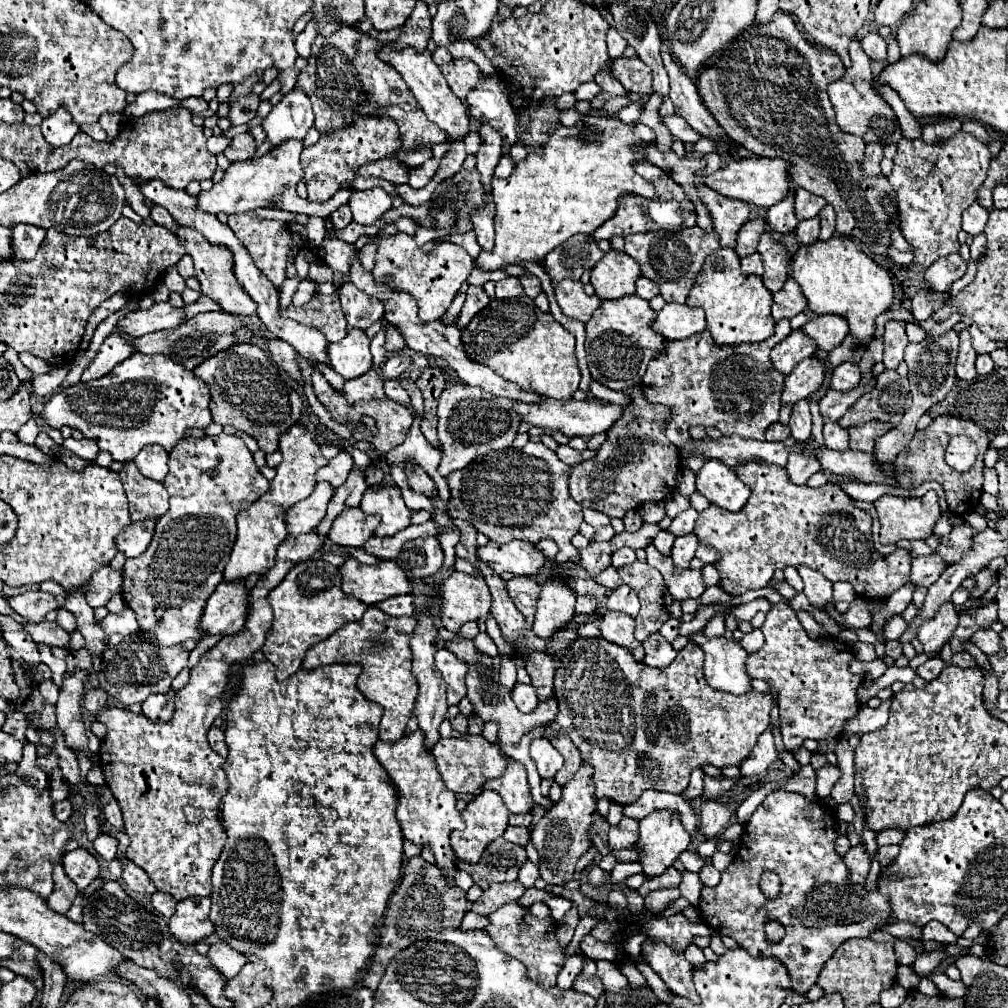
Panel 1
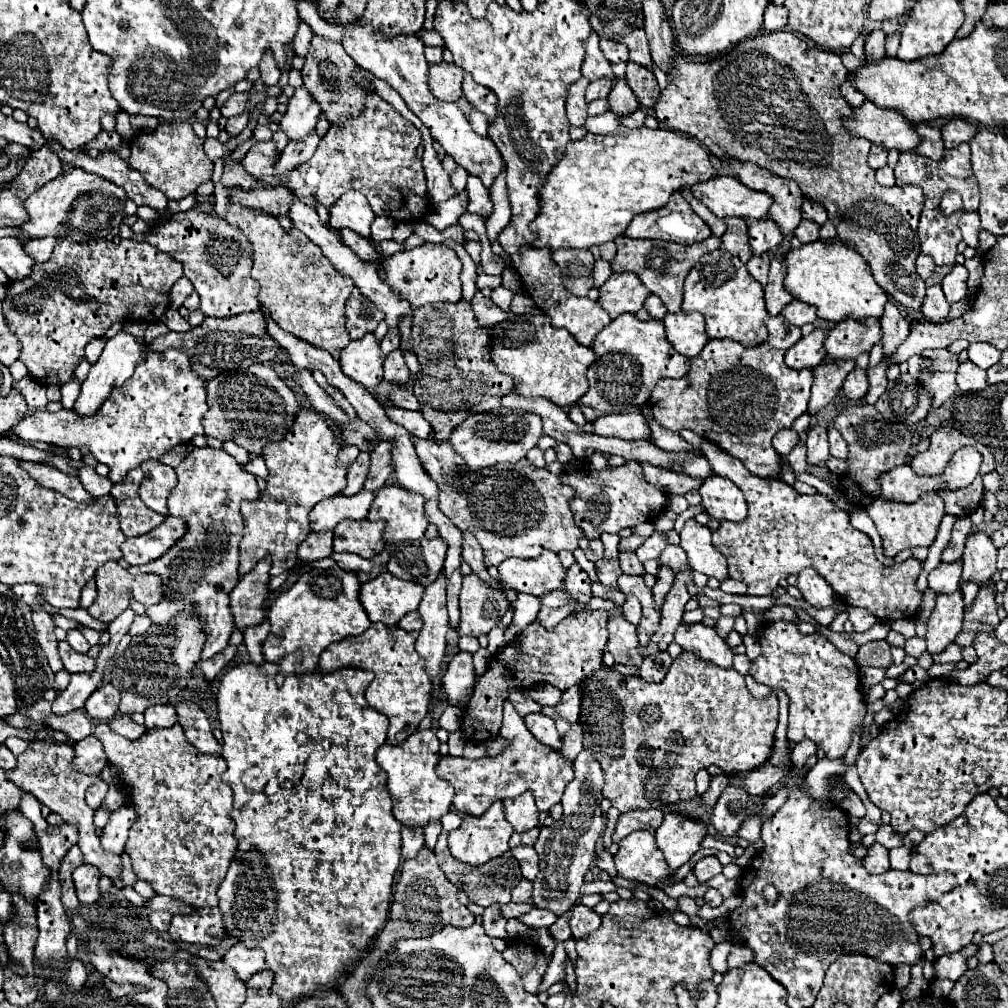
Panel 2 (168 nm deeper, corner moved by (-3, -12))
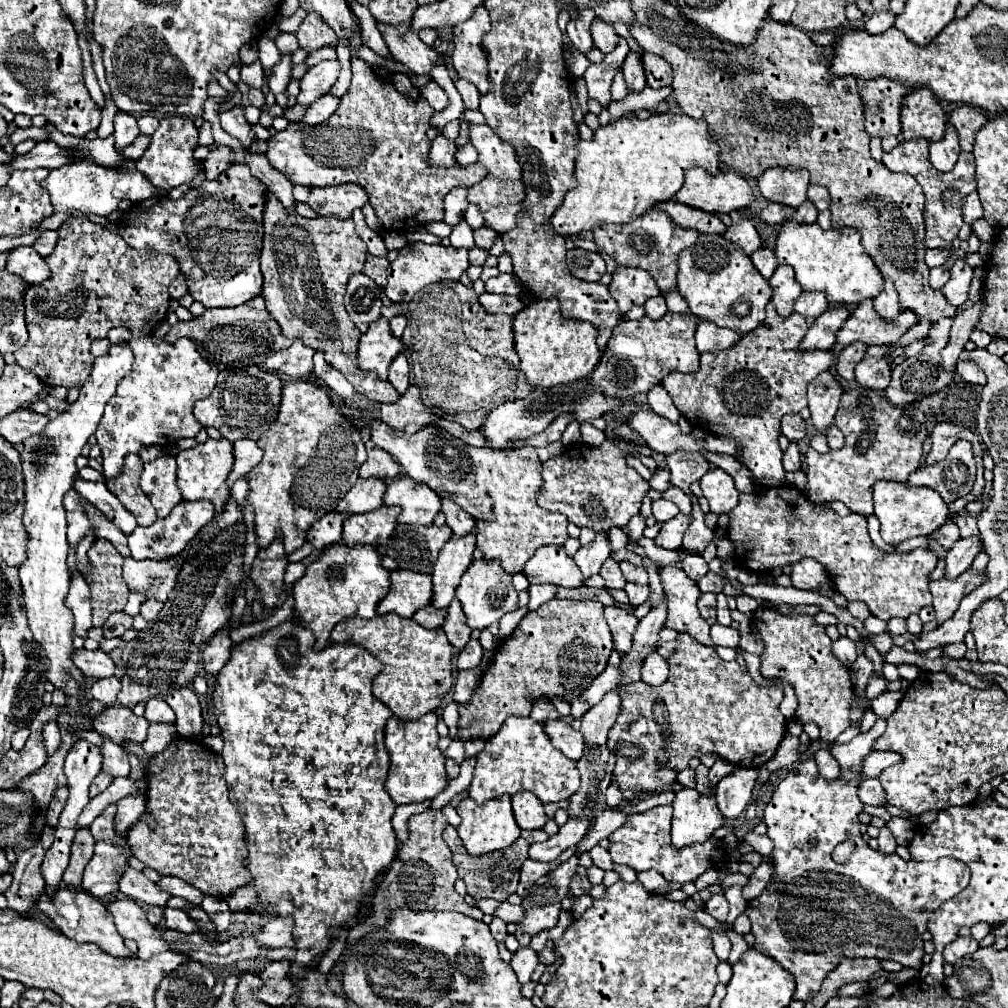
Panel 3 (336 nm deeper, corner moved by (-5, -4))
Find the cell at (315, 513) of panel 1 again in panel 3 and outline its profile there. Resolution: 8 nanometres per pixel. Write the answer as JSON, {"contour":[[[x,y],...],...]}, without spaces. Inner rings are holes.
{"contour":[[[358,479],[356,485],[346,493],[346,497],[338,503],[340,513],[368,513],[384,503],[386,483],[382,479]]]}

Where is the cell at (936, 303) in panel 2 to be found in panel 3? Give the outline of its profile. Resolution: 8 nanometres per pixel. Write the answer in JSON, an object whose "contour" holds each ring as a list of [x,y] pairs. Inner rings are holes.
{"contour":[[[932,267],[930,269],[930,287],[932,289],[942,289],[948,279],[950,279],[948,269],[944,269],[944,267]]]}

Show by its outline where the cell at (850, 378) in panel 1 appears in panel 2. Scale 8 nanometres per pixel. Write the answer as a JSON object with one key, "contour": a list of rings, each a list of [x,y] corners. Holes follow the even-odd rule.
{"contour":[[[852,369],[852,373],[848,373],[844,385],[842,385],[842,391],[848,399],[852,401],[858,401],[860,397],[866,395],[868,391],[868,379],[866,379],[866,371],[864,369]]]}

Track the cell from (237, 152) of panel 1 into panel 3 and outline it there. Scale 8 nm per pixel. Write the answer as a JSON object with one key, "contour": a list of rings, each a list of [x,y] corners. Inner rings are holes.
{"contour":[[[352,35],[350,39],[350,53],[352,53],[352,83],[350,89],[344,93],[340,107],[336,113],[326,119],[322,125],[316,127],[300,127],[290,123],[284,131],[276,133],[268,141],[268,161],[280,173],[284,173],[292,183],[300,183],[306,187],[326,187],[326,185],[340,185],[340,183],[356,183],[368,193],[368,201],[372,203],[382,227],[386,231],[412,231],[416,227],[442,221],[444,219],[444,197],[454,187],[470,187],[486,177],[486,167],[472,163],[472,165],[454,165],[454,167],[436,167],[428,165],[428,151],[432,141],[426,137],[430,127],[430,119],[434,109],[428,101],[418,95],[418,99],[410,99],[402,95],[388,77],[376,75],[366,61],[358,57],[358,49],[362,47],[362,39]]]}

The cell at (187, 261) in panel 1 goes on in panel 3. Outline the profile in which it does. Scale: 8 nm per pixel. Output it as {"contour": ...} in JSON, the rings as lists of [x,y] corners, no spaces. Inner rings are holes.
{"contour":[[[178,273],[178,277],[170,283],[170,297],[174,299],[174,301],[178,301],[186,291],[188,291],[188,287],[186,287],[186,277],[182,275],[182,273]]]}

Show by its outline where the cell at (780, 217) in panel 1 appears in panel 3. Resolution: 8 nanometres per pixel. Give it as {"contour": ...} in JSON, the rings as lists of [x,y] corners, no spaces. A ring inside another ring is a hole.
{"contour":[[[792,167],[766,169],[758,177],[758,189],[768,201],[782,203],[794,209],[806,201],[808,185],[808,173],[804,169]]]}

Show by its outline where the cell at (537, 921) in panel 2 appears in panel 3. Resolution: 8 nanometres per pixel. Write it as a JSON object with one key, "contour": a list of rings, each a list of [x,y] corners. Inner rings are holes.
{"contour":[[[504,901],[496,907],[494,917],[502,919],[504,923],[516,923],[516,921],[522,919],[522,907],[520,905],[510,905],[508,901]]]}

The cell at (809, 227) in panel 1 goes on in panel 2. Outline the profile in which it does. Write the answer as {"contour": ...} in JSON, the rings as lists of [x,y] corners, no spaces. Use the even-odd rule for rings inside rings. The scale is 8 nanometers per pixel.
{"contour":[[[802,221],[798,225],[798,229],[794,231],[794,235],[798,237],[800,243],[814,243],[816,239],[820,239],[820,227],[814,221]]]}

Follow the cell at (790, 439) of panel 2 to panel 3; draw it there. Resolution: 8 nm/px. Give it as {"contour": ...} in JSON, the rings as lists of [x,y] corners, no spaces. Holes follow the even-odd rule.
{"contour":[[[788,413],[782,417],[782,433],[790,441],[800,441],[806,437],[806,421],[798,413]]]}

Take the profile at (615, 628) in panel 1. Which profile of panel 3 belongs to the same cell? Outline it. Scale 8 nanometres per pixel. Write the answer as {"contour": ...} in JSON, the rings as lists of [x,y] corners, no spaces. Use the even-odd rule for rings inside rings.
{"contour":[[[606,607],[604,619],[614,637],[614,649],[620,651],[620,655],[628,653],[632,647],[632,633],[638,625],[638,619],[628,609],[622,607]]]}

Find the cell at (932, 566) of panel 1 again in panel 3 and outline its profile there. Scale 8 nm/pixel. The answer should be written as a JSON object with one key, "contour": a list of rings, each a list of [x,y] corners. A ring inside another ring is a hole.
{"contour":[[[968,537],[958,539],[958,543],[948,551],[946,555],[946,577],[958,577],[962,575],[974,561],[974,557],[982,551],[982,539],[980,537]]]}

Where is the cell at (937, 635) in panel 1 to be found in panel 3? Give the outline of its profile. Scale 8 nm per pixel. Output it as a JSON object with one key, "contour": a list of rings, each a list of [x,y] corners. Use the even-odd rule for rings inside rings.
{"contour":[[[968,569],[956,579],[942,577],[938,581],[930,581],[930,593],[934,597],[932,607],[936,611],[936,621],[938,623],[948,621],[958,609],[962,597],[966,597],[966,593],[972,593],[978,585],[982,585],[982,577],[986,577],[986,571]]]}

